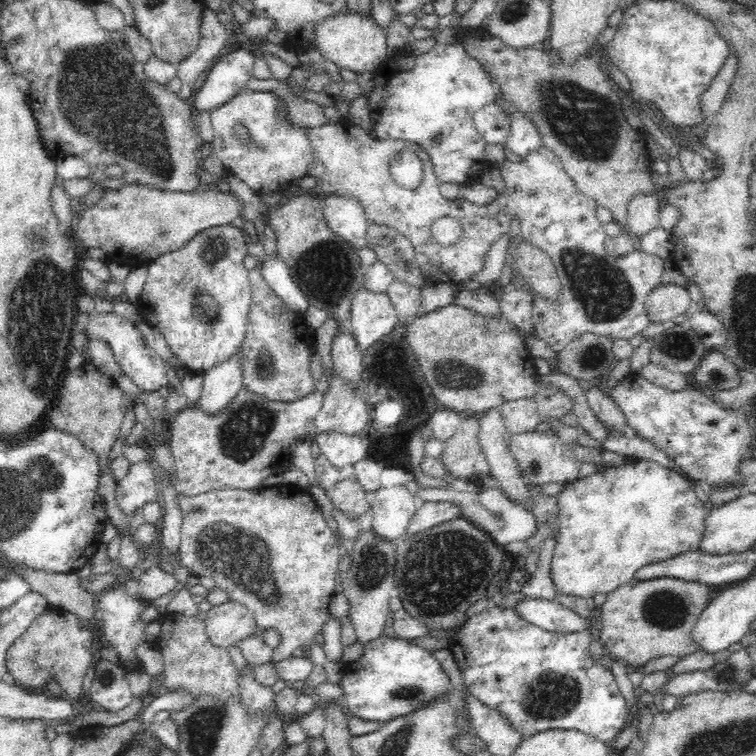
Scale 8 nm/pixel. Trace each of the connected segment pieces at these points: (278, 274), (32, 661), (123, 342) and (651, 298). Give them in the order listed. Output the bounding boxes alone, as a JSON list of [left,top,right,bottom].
[[246,243,310,314],[5,606,98,701],[83,312,168,392],[646,283,693,326]]

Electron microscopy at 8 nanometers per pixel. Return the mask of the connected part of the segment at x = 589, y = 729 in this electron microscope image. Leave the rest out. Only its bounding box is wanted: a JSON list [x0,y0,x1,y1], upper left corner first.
[448,603,628,745]

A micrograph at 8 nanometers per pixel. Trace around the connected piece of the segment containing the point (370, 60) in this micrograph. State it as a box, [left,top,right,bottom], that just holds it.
[316,9,387,74]

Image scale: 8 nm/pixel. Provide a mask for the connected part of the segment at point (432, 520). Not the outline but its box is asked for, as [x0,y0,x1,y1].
[404,502,464,537]

